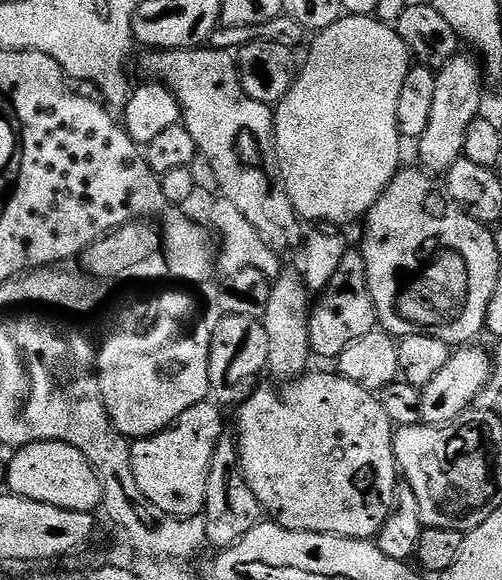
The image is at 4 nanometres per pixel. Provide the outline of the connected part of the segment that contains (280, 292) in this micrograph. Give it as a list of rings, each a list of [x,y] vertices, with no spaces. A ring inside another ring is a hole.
[[[285,271],[272,280],[270,290],[270,303],[266,305],[266,314],[262,317],[262,323],[266,330],[266,338],[270,342],[270,354],[268,355],[269,373],[280,379],[280,382],[295,380],[297,376],[303,376],[309,367],[308,356],[313,355],[310,342],[310,293],[304,285],[304,277],[299,271]]]

